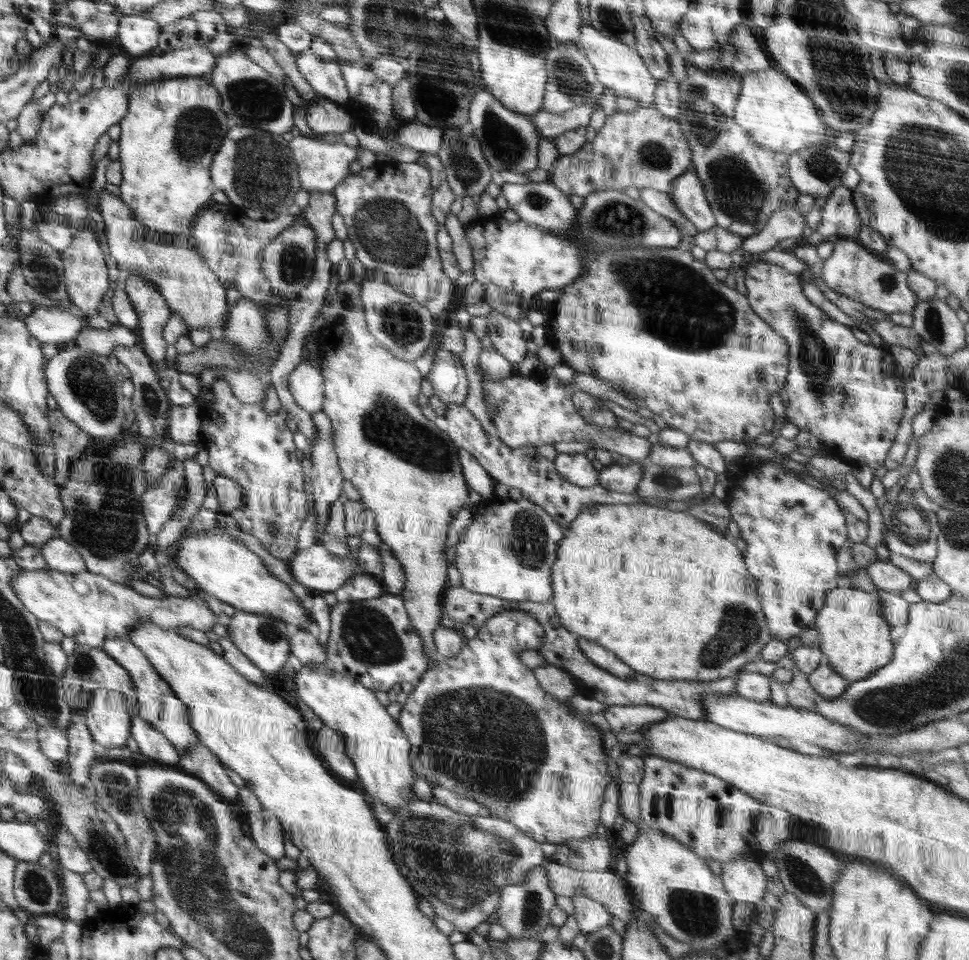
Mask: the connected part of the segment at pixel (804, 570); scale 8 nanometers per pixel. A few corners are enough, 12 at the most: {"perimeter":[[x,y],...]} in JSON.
{"perimeter":[[788,468],[727,503],[771,638],[815,624],[849,539],[842,508]]}

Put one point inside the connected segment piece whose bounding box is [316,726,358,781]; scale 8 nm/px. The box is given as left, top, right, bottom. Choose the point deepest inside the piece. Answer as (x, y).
(331, 744)

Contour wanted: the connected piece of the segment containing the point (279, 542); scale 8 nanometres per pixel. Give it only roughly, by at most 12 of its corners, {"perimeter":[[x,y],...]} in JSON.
{"perimeter":[[225,378],[201,422],[209,467],[242,486],[227,514],[279,560],[308,517],[286,426]]}

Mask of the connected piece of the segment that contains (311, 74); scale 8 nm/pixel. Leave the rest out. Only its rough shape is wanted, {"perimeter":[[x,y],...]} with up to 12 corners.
{"perimeter":[[312,49],[296,67],[318,95],[348,103],[342,69]]}

